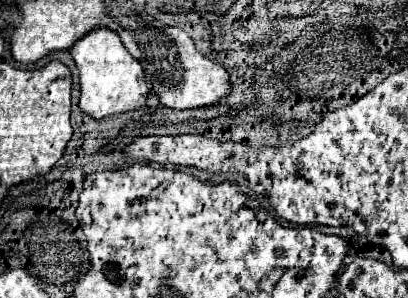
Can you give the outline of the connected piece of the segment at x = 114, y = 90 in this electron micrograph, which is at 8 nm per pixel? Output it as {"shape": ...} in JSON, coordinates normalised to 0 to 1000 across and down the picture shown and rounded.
{"shape":[[[216,151],[206,158],[176,158],[172,185],[191,225],[196,245],[196,366],[216,379],[230,399],[250,399],[260,386],[304,379],[319,366],[343,366],[358,346],[358,326],[368,312],[358,245],[338,198],[328,198],[304,158],[275,164],[275,171],[216,171]]]}

